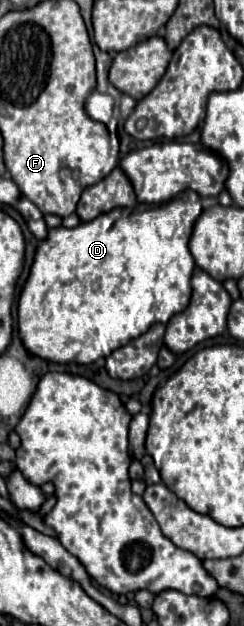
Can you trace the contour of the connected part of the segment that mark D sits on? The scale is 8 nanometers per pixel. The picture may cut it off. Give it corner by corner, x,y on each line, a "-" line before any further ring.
185,190
183,196
177,196
171,202
161,204
157,208
113,208
111,212
99,214
95,220
81,222
75,228
63,228
63,226
49,228
47,238
41,240
39,246
37,246
29,276
27,276
27,280
23,284
23,290
19,294
17,326
19,326
19,338
21,338
23,346
33,356
39,356
39,358
55,362
55,364
69,364
69,362
73,362
73,364
93,364
95,360
107,358
113,350
129,344
131,340
139,338
141,334
145,334
151,324
155,324
155,322
167,324
167,320
171,316
175,316
181,310
185,310
185,306
189,304
189,298
191,298
191,274
195,270
195,260
193,260
193,256
189,252
187,242
189,242
193,224
195,224
197,216
201,214
203,208
201,208
201,198
193,190

